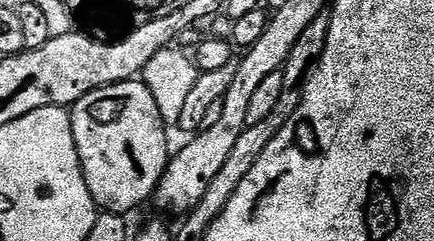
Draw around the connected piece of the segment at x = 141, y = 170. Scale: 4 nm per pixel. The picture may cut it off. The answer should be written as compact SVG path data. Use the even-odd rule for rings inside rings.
M130 80L127 82L117 82L113 86L104 86L98 90L92 90L87 96L83 96L79 99L71 108L73 116L73 135L75 136L75 144L77 145L77 151L79 152L79 160L81 161L81 171L83 176L87 180L87 188L91 192L91 196L97 201L98 207L102 211L110 214L119 214L122 216L128 215L128 210L133 210L136 206L141 206L145 201L154 197L155 191L159 183L161 183L161 177L167 167L169 167L169 159L171 157L171 149L169 150L169 138L167 133L167 127L163 119L159 114L159 107L155 104L155 98L151 92L145 86L141 80Z

